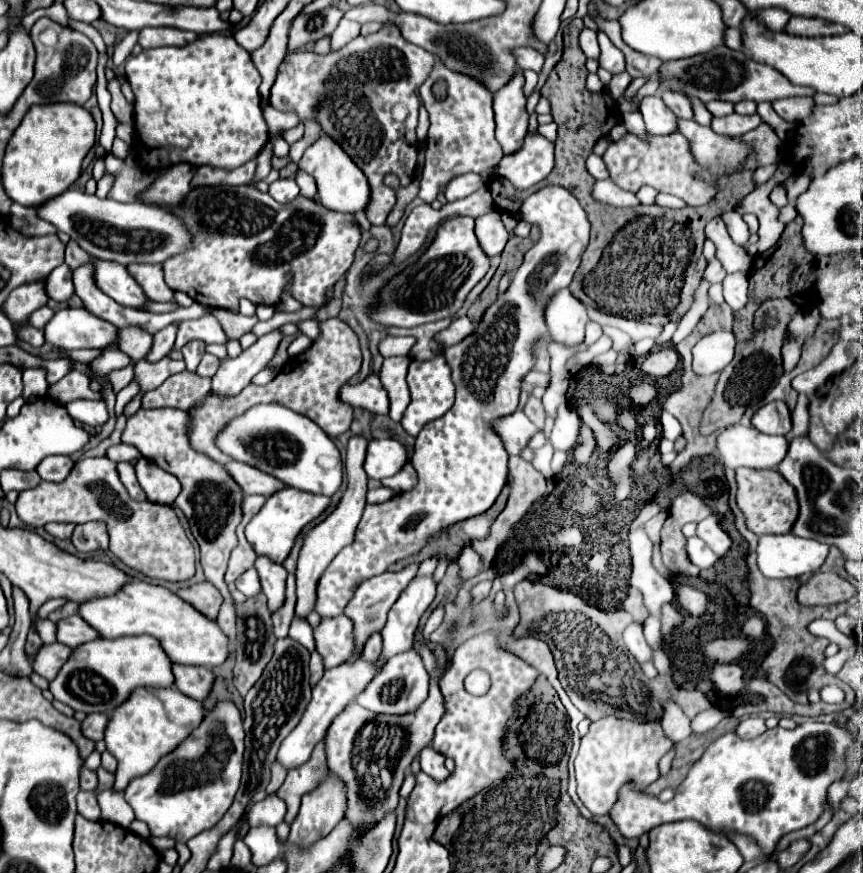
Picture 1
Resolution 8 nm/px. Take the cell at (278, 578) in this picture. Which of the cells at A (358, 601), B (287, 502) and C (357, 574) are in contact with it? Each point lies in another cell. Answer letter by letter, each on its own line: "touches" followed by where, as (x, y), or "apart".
A: apart
B: touches (269, 558)
C: apart

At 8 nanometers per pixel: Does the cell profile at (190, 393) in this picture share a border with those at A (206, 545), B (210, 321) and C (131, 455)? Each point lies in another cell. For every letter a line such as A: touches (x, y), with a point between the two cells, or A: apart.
A: touches (165, 407)
B: apart
C: apart

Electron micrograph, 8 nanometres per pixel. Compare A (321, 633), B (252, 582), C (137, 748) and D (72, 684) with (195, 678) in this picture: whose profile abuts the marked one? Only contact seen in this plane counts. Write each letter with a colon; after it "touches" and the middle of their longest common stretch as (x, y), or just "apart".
A: apart
B: apart
C: touches (186, 694)
D: touches (172, 675)

